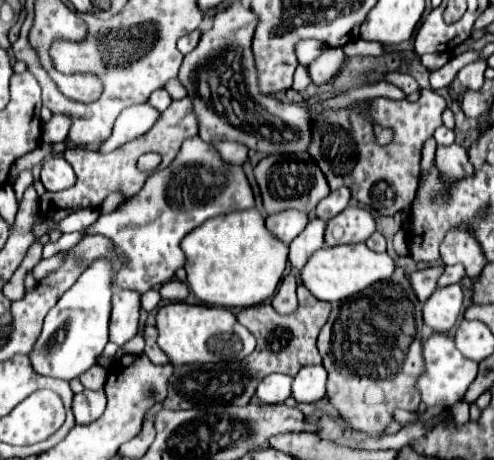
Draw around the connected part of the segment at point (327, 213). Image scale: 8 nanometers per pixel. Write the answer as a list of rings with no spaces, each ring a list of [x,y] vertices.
[[[341,187],[337,191],[331,191],[319,205],[317,205],[317,217],[323,221],[333,219],[339,215],[351,201],[351,191],[347,187]]]

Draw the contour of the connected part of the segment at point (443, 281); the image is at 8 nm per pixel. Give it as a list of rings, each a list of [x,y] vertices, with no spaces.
[[[451,265],[451,267],[445,267],[443,275],[439,277],[437,287],[445,287],[445,285],[459,283],[463,277],[465,277],[465,271],[463,271],[463,267],[461,267],[461,265]]]

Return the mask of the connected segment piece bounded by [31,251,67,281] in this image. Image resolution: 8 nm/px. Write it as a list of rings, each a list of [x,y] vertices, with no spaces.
[[[65,251],[65,253],[57,253],[57,255],[49,257],[49,259],[39,261],[31,273],[33,273],[33,277],[35,277],[37,281],[41,281],[41,279],[43,279],[43,275],[53,273],[61,263],[65,263],[65,259],[67,259],[67,251]]]

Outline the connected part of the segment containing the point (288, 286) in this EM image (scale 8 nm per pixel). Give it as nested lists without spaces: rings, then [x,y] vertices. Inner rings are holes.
[[[289,273],[289,275],[281,281],[281,285],[279,285],[275,297],[271,299],[271,305],[273,305],[279,313],[283,313],[283,315],[293,313],[293,311],[297,309],[295,289],[297,289],[297,279],[295,279],[293,273]]]

